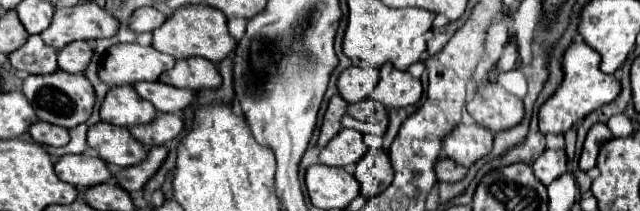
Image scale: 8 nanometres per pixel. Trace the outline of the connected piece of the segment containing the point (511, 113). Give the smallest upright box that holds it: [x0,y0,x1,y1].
[466,82,524,132]

